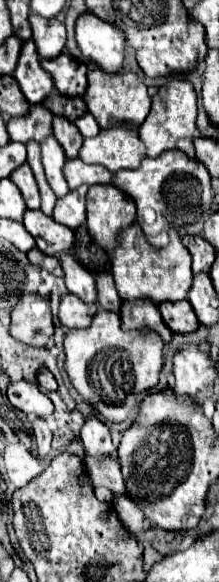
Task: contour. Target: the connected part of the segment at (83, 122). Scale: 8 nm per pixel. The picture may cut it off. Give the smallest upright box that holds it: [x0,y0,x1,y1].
[75,111,99,137]

